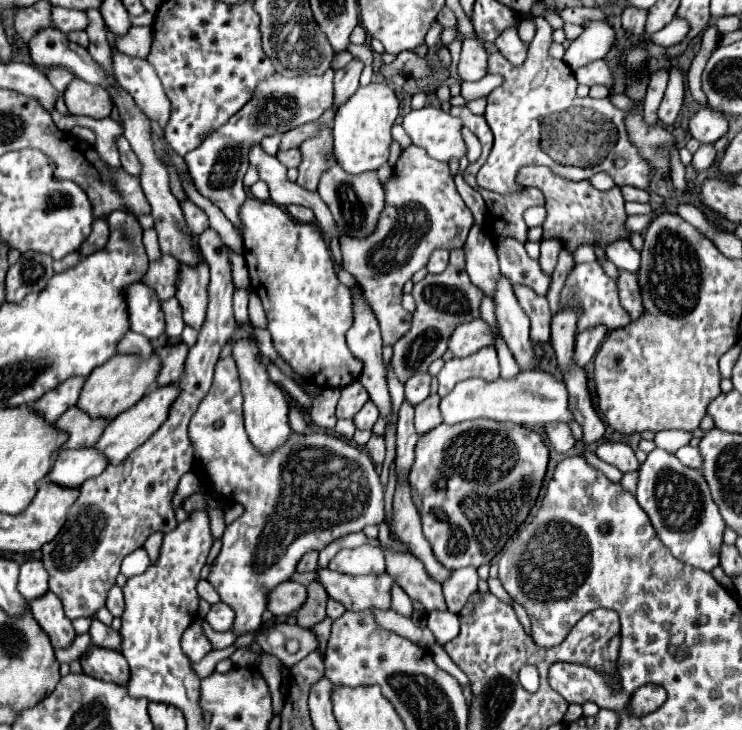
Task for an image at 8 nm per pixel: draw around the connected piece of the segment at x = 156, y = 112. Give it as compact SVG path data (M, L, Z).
M116 52L112 60L118 84L134 98L136 106L164 130L170 116L170 100L156 76L156 70L148 60L132 58L122 52Z

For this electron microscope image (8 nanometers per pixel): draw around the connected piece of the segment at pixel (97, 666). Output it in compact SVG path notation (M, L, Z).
M90 646L88 652L82 656L82 670L84 674L126 686L128 684L128 662L120 652L104 650L98 646Z

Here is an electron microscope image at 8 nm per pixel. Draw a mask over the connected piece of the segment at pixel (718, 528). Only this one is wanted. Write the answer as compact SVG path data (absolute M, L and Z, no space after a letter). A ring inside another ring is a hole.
M654 448L646 462L640 466L640 472L638 472L638 492L636 492L636 500L638 504L646 510L646 514L650 516L652 520L652 526L656 528L660 540L664 542L664 546L680 558L680 562L684 564L690 564L694 568L700 568L700 570L706 570L710 572L714 566L718 566L720 562L720 546L722 546L722 534L724 534L724 520L720 518L720 512L710 496L710 488L702 476L700 470L694 470L694 468L688 468L684 464L680 464L680 460L666 452L666 450L660 450L660 448Z

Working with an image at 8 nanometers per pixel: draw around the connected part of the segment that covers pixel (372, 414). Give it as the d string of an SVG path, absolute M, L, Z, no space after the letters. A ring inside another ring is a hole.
M370 400L362 406L362 410L354 416L354 424L356 428L362 428L362 430L372 430L372 426L376 424L378 420L378 408L376 404L372 404Z

